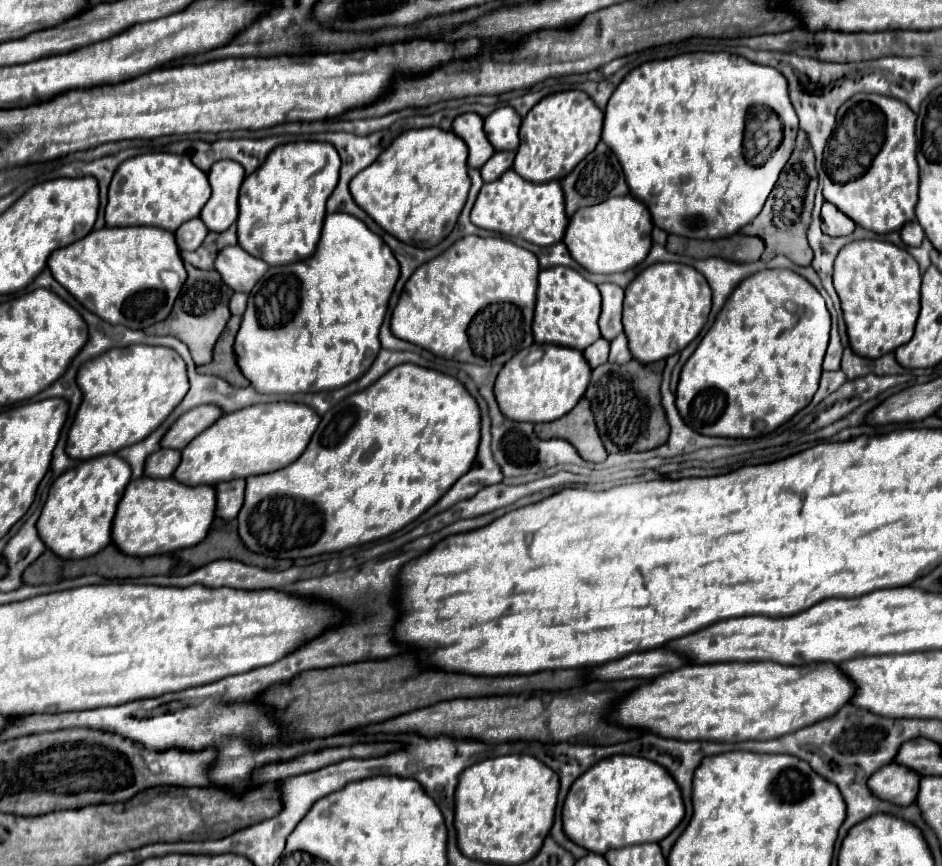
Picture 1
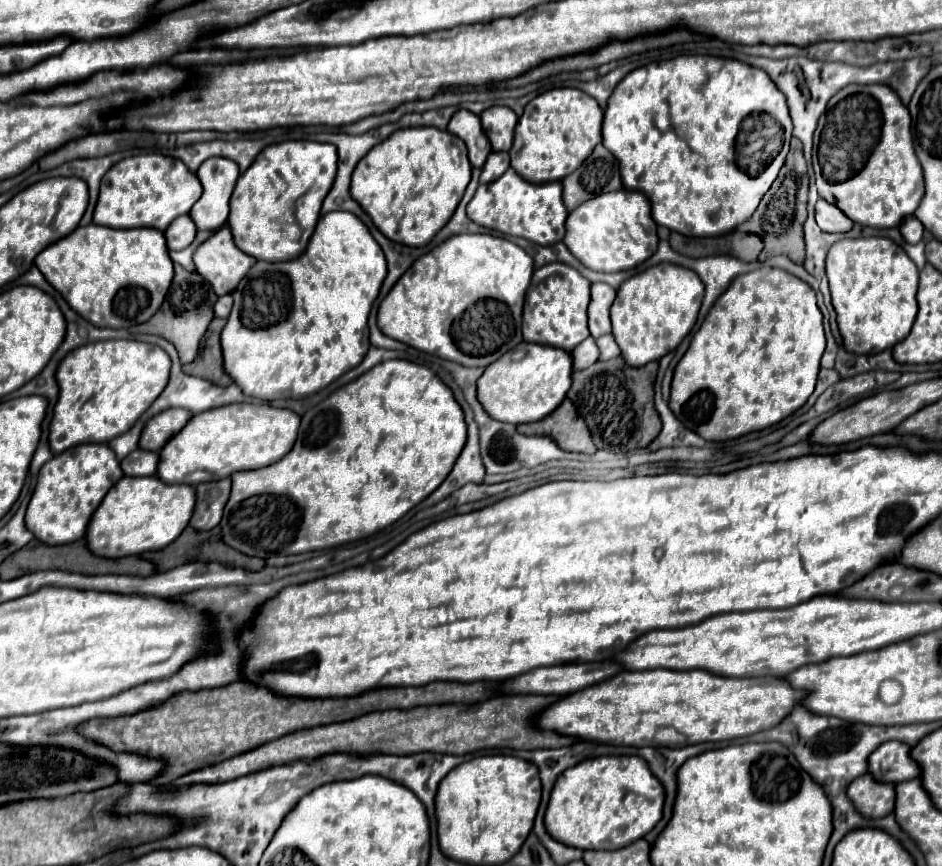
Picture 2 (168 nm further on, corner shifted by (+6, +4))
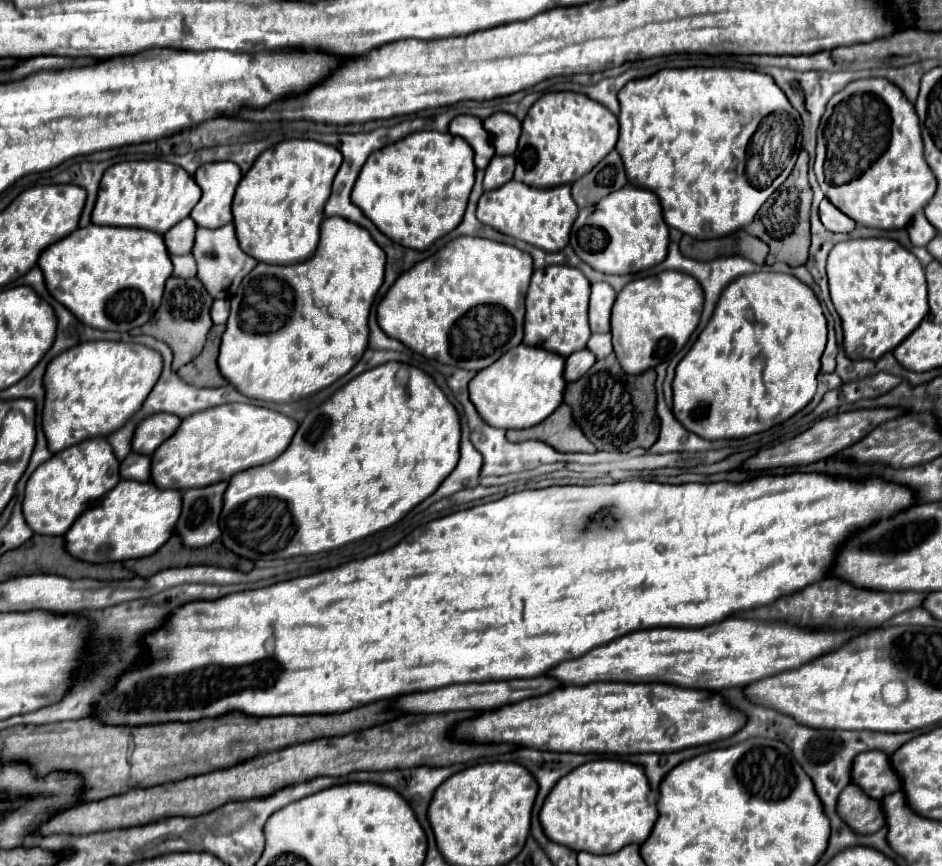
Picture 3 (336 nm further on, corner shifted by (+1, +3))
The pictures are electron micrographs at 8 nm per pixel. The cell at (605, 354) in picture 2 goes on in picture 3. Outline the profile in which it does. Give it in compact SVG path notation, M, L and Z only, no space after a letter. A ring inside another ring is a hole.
M594 333L586 347L596 355L596 359L602 359L608 353L612 353L612 335L610 333Z

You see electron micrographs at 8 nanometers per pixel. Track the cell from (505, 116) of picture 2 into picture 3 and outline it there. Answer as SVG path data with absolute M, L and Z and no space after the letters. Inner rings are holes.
M494 113L484 121L484 129L490 133L496 155L514 155L520 137L520 121L510 113Z

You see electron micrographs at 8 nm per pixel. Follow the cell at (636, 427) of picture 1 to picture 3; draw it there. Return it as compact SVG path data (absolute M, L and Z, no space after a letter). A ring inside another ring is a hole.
M614 353L596 361L584 377L566 385L564 403L574 411L576 423L584 435L600 451L626 453L634 447L650 449L660 433L660 421L656 417L656 393L654 393L656 371L648 369L642 375L628 375L618 365Z

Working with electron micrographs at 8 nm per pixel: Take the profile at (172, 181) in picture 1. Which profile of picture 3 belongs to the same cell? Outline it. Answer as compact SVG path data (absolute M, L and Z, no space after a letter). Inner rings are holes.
M124 161L104 171L98 187L98 199L92 211L94 225L140 227L164 235L172 225L186 219L200 201L200 187L178 165L166 161Z

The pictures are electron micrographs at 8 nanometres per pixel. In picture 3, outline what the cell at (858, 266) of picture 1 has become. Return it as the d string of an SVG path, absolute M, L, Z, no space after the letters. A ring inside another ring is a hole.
M848 239L830 251L828 289L842 319L844 353L850 359L878 359L898 347L926 317L924 267L914 253L892 239Z

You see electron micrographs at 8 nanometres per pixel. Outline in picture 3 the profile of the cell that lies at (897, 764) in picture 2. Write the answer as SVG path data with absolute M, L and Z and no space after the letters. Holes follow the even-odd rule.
M866 751L854 757L850 783L858 785L868 797L882 799L894 789L900 789L898 777L888 763L888 755L882 751Z

